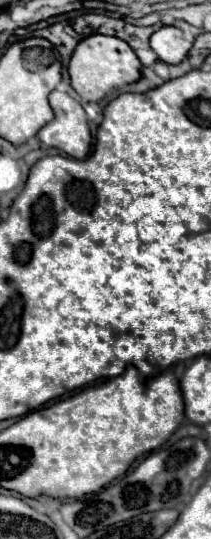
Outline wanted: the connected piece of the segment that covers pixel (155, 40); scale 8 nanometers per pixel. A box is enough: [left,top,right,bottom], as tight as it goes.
[150,27,194,65]

